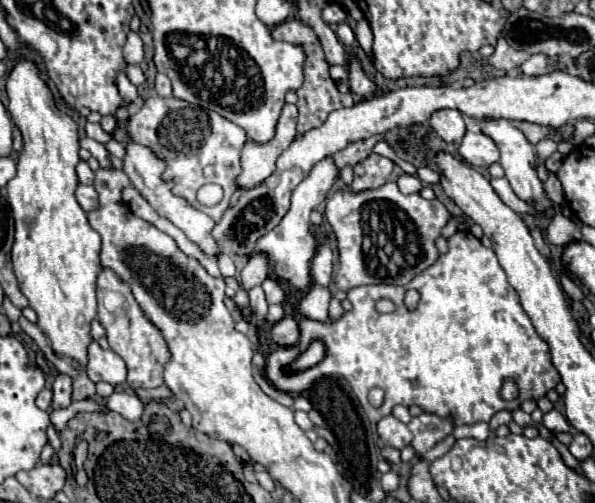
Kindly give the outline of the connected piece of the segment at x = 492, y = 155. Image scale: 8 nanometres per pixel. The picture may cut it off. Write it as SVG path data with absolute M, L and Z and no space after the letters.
M467 132L459 146L459 154L471 166L491 166L493 162L499 160L499 150L497 150L495 142L481 132L477 132L477 134Z

